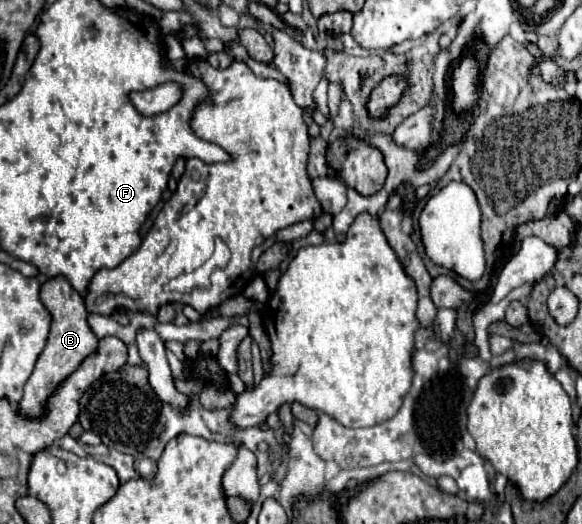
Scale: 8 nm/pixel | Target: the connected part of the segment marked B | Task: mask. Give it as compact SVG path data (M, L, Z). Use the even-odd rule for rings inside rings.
M56 277L56 279L50 279L48 283L44 283L40 289L40 299L52 315L52 327L50 327L46 347L38 357L36 369L24 387L24 397L18 403L18 411L22 415L30 415L30 417L42 415L44 405L46 405L48 397L54 393L54 389L98 347L98 337L92 333L92 329L86 321L88 311L84 307L84 299L78 291L72 289L72 285L64 277Z

